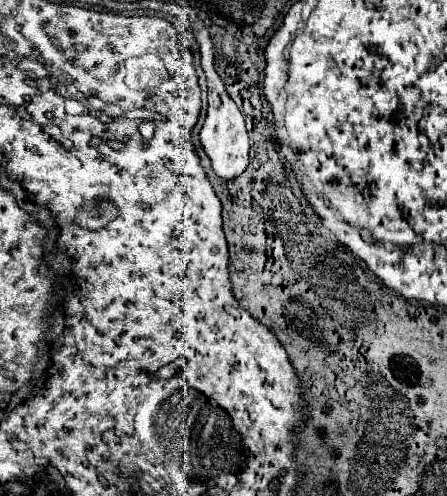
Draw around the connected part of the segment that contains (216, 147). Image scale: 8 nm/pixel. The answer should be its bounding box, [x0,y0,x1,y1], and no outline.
[199,46,249,180]

